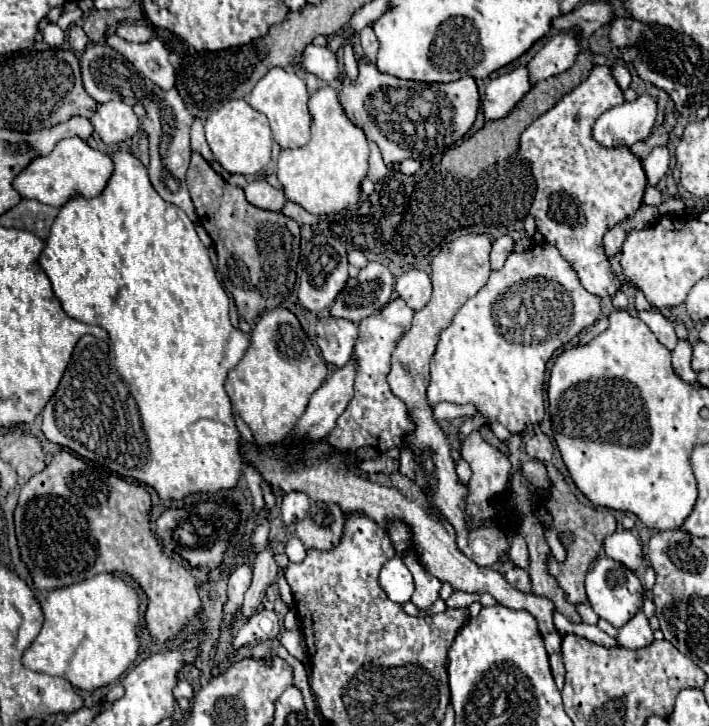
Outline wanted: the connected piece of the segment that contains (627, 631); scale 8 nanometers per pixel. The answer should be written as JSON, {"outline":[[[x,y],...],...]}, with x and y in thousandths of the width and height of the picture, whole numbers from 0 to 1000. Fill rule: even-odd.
{"outline":[[[903,840],[886,860],[880,860],[872,868],[872,890],[883,893],[883,895],[900,895],[900,893],[911,893],[914,887],[922,884],[922,873],[920,865],[914,860],[914,851],[908,848],[908,843]]]}

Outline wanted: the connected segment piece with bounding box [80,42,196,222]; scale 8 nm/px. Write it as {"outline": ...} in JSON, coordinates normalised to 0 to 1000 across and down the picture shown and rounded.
{"outline":[[[127,58],[121,69],[113,77],[113,91],[116,91],[116,113],[121,127],[141,143],[152,138],[172,138],[178,143],[192,143],[192,135],[200,146],[209,149],[206,157],[206,171],[200,174],[203,182],[212,187],[212,251],[220,259],[220,264],[234,275],[248,284],[254,284],[271,306],[276,306],[276,292],[274,281],[268,275],[260,242],[265,234],[268,223],[268,171],[271,171],[271,157],[260,146],[260,138],[254,135],[251,124],[243,121],[237,127],[226,124],[214,110],[192,99],[186,85],[181,85],[169,72],[164,72],[158,63],[141,58],[133,61]]]}

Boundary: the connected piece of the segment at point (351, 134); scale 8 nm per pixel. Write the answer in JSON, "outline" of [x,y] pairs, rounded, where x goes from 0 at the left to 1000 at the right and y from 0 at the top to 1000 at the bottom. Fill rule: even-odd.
{"outline":[[[468,118],[449,121],[437,138],[434,152],[446,171],[432,201],[417,207],[398,207],[392,215],[392,248],[401,253],[406,275],[423,281],[440,295],[471,295],[505,281],[511,267],[511,248],[519,240],[519,193],[511,176],[485,160],[477,124]]]}

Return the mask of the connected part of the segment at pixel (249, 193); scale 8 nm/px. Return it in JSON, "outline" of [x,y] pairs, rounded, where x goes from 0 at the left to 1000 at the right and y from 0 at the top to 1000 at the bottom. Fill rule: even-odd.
{"outline":[[[372,245],[370,248],[358,248],[353,251],[347,259],[347,275],[364,287],[372,289],[398,289],[398,284],[403,281],[403,270],[398,262],[381,256]]]}

